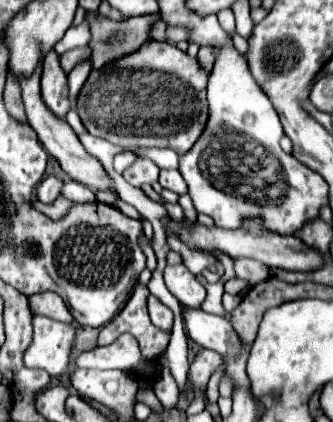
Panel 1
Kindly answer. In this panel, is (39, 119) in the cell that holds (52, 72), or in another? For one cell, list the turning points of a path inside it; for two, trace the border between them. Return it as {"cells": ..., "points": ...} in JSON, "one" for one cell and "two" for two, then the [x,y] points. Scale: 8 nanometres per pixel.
{"cells":"two","points":[[43,63],[41,76],[43,100],[49,107],[49,110],[53,111],[53,114],[61,118],[65,117]]}

